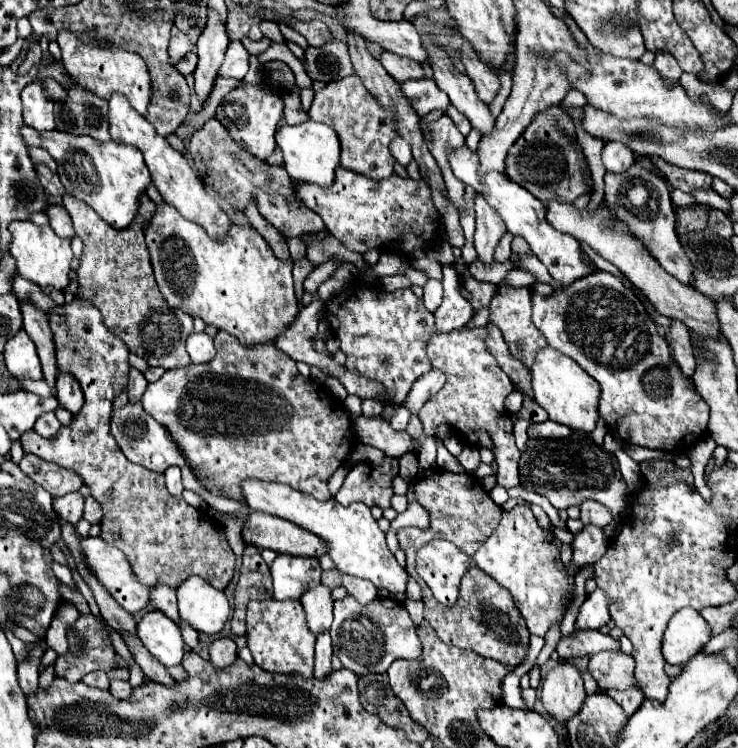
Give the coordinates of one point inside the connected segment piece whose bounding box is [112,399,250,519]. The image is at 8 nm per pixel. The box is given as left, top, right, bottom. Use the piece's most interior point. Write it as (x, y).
(144, 441)

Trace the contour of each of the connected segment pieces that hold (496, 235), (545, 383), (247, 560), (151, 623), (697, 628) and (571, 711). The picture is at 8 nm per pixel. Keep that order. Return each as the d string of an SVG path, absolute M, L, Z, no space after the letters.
M476 191L474 197L476 205L476 233L474 233L474 247L478 253L478 261L482 261L484 265L492 265L494 263L494 249L498 245L498 241L502 239L502 235L506 233L504 221L500 219L500 215L484 201L484 193Z
M544 347L530 369L532 373L532 391L534 401L546 409L548 417L556 423L562 423L566 427L572 427L574 431L592 431L600 419L600 413L596 411L596 403L600 401L600 387L598 383L580 371L572 359L568 359L562 353L556 353L552 347Z
M248 545L242 557L244 557L244 563L242 563L240 581L234 593L234 615L230 623L234 635L246 633L246 605L254 597L254 593L264 593L264 597L270 597L272 593L270 571L260 551L254 545Z
M148 611L138 623L138 637L162 665L180 665L184 655L184 641L180 629L164 613Z
M680 609L668 623L662 641L662 653L668 663L684 665L708 641L710 627L702 615L692 609Z
M566 661L558 663L542 681L542 705L560 725L566 725L566 721L580 711L584 699L586 691L582 677L578 669Z

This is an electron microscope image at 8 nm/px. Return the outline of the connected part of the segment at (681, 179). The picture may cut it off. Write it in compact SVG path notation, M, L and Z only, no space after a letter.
M650 157L650 159L654 163L654 167L664 173L666 181L684 193L694 193L696 189L712 189L712 177L708 173L678 169L678 167L672 167L670 163L664 163L662 159L656 159L656 157Z

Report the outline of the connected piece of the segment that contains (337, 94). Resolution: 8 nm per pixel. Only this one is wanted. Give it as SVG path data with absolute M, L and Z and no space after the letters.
M348 75L344 79L328 83L322 91L314 95L308 115L312 121L326 123L336 131L342 147L342 153L340 153L342 167L374 179L384 179L394 173L392 169L394 157L388 151L390 141L398 135L394 131L392 111L386 111L376 103L376 99L360 83L358 75Z

